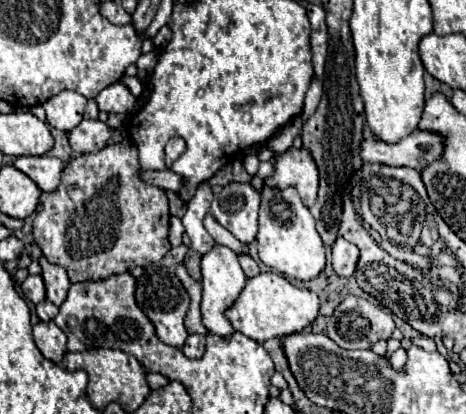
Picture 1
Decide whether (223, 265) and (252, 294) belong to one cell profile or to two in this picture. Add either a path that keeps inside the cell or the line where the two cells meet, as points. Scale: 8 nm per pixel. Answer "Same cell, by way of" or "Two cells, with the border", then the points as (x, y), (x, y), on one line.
Two cells, with the border (235, 332), (230, 319), (227, 317), (227, 311), (228, 308), (231, 308), (236, 303), (238, 296), (240, 296), (244, 286), (246, 286), (247, 279)

